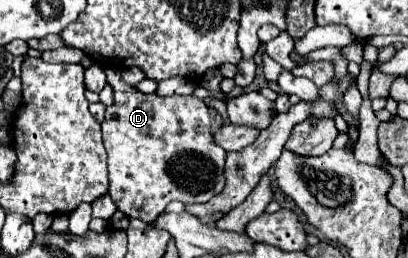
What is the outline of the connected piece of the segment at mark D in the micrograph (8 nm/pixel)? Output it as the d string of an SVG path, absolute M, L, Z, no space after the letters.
M106 69L106 83L114 91L114 105L106 107L102 121L102 141L108 155L110 191L108 195L128 219L140 219L144 223L154 221L170 201L182 201L184 205L204 203L224 189L224 159L222 147L212 143L210 133L210 109L196 97L158 97L156 93L144 95L136 87L122 81L116 69Z

